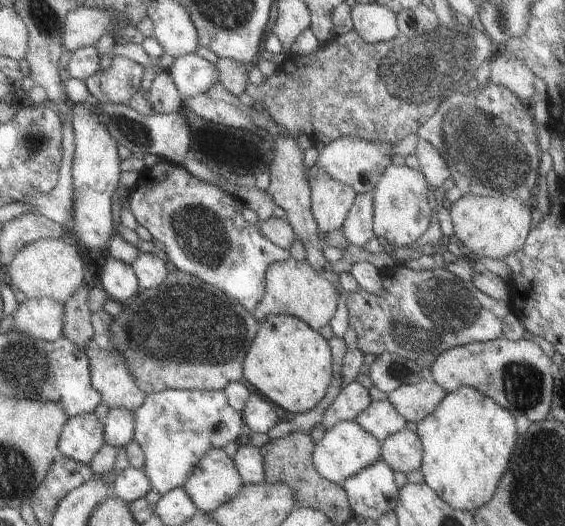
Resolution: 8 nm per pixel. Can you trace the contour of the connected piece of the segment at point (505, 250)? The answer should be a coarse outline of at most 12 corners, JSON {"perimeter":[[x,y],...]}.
{"perimeter":[[462,195],[452,239],[473,258],[504,259],[531,228],[529,203]]}

